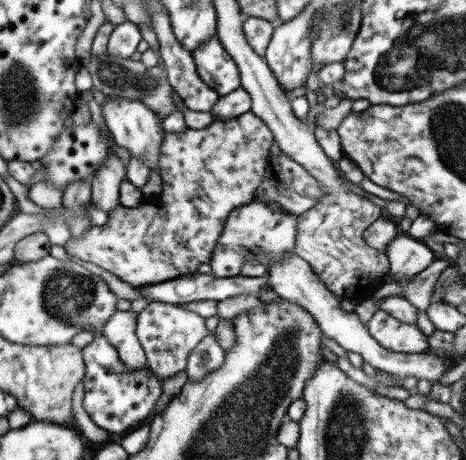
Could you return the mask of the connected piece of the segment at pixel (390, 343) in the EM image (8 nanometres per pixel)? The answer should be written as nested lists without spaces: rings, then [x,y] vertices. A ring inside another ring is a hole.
[[[379,309],[370,322],[367,330],[380,346],[399,353],[422,353],[429,351],[428,339],[417,324],[404,324],[394,316]]]

